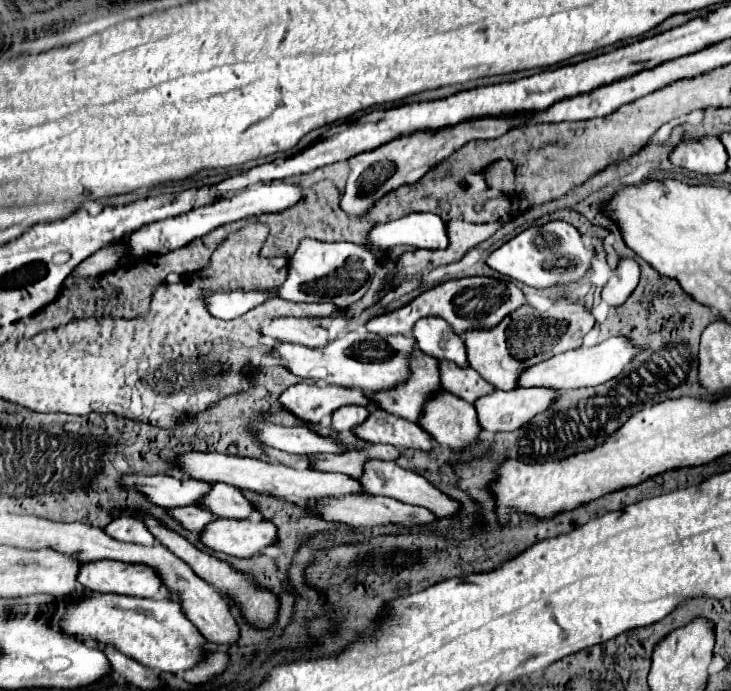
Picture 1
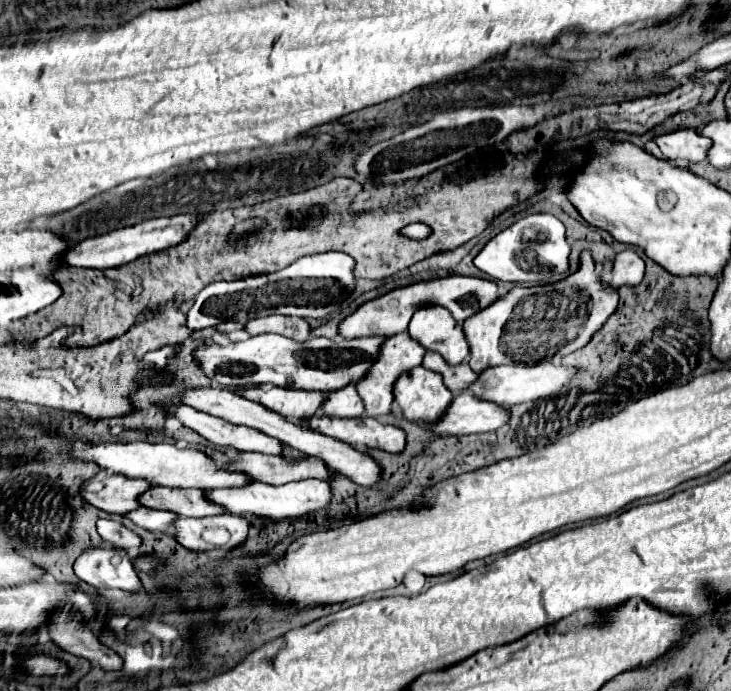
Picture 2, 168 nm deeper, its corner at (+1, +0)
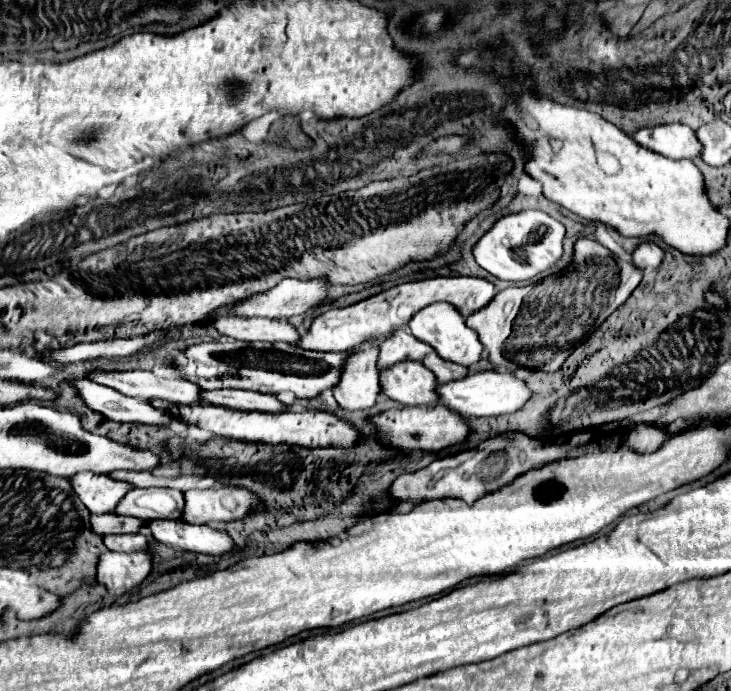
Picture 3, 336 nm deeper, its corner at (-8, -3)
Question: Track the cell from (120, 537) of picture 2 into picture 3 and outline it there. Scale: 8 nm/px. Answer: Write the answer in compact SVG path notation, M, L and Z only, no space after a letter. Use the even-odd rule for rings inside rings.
M140 532L138 534L110 534L110 536L104 536L104 542L114 552L140 552L148 548L146 536Z

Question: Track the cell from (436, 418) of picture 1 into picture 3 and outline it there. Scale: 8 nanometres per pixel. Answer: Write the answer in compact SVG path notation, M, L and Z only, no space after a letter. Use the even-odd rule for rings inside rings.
M404 360L382 372L380 384L386 396L402 406L434 406L440 402L438 382L422 362Z

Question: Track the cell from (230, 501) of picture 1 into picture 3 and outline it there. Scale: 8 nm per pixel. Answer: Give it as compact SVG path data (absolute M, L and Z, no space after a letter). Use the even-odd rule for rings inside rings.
M134 488L120 500L120 504L116 506L116 514L142 520L178 520L184 514L184 494L170 488Z

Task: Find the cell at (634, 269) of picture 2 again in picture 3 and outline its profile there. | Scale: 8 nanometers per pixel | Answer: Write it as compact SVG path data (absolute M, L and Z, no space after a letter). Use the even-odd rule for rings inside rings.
M642 242L632 252L632 264L642 272L654 270L660 262L662 262L662 250L654 242Z

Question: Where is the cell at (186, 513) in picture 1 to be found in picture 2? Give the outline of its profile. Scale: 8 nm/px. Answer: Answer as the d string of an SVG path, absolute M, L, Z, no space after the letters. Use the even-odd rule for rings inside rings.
M135 509L131 513L125 513L127 519L131 519L137 527L147 529L147 531L161 531L161 533L169 533L173 521L177 519L175 513L169 511L155 511L155 509Z

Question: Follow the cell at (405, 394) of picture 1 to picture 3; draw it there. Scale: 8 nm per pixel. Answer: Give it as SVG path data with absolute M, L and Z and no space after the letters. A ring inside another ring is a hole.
M400 328L400 332L396 332L396 336L390 336L388 340L384 340L380 344L378 370L382 372L402 360L422 360L430 352L434 352L432 346L414 338L408 328Z

